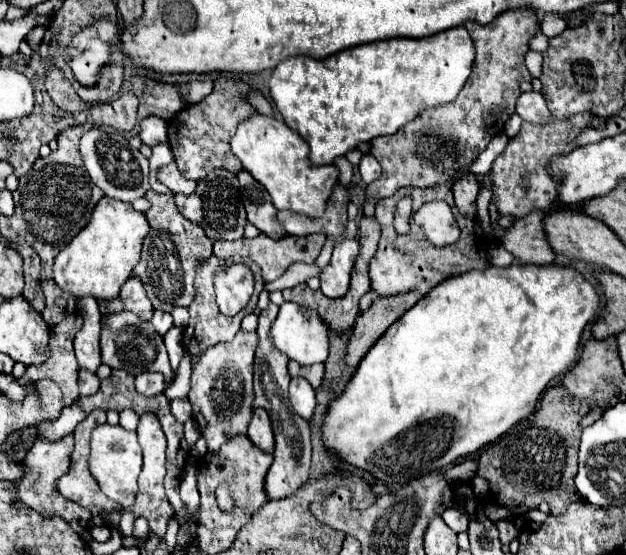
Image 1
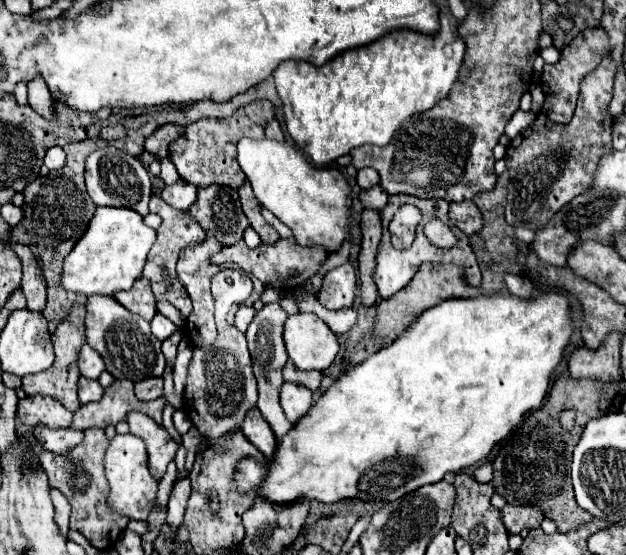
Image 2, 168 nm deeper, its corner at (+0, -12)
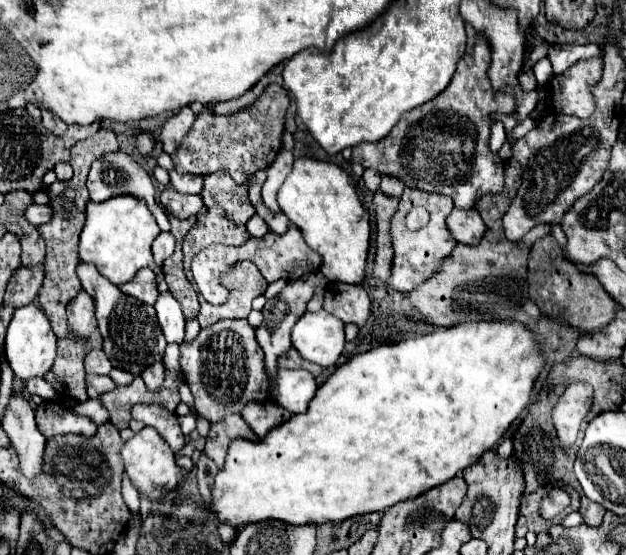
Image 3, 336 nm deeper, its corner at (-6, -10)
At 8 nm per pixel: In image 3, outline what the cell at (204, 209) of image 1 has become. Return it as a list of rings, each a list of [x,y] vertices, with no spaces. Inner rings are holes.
[[[226,170],[206,176],[202,200],[206,206],[222,206],[234,224],[246,224],[256,212],[248,200],[248,184],[236,184]]]

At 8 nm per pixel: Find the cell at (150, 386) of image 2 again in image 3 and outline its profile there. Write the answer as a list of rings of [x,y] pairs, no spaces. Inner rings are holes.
[[[154,362],[154,366],[148,366],[140,376],[146,382],[148,390],[158,390],[160,384],[164,382],[164,364],[162,362]]]

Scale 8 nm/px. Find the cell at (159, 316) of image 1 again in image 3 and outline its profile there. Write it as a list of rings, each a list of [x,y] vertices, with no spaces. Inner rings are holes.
[[[164,292],[164,294],[158,296],[154,308],[158,312],[158,322],[162,326],[166,342],[168,344],[184,342],[184,324],[186,324],[186,318],[182,314],[182,308],[180,308],[178,300],[170,292]]]

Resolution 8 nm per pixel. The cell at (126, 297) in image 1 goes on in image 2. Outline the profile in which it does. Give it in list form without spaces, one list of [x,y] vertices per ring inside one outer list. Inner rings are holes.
[[[138,278],[136,284],[126,290],[126,292],[116,292],[114,298],[124,306],[128,308],[130,312],[142,316],[144,320],[152,322],[152,316],[158,312],[156,310],[156,300],[152,296],[152,290],[150,290],[150,282],[146,278]]]

